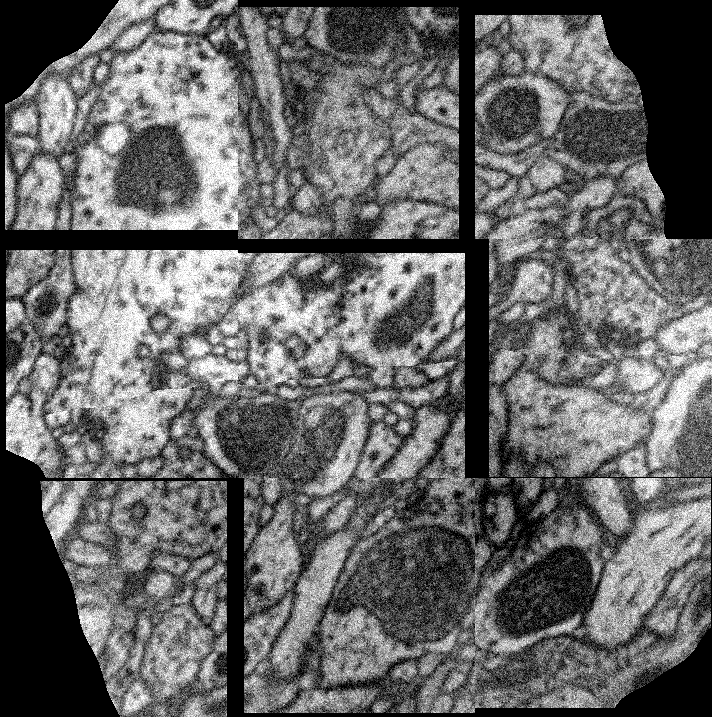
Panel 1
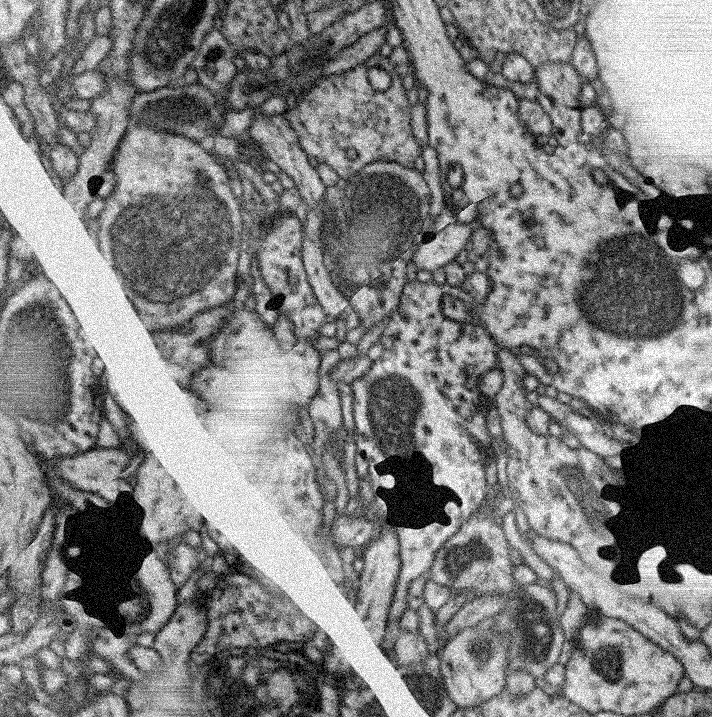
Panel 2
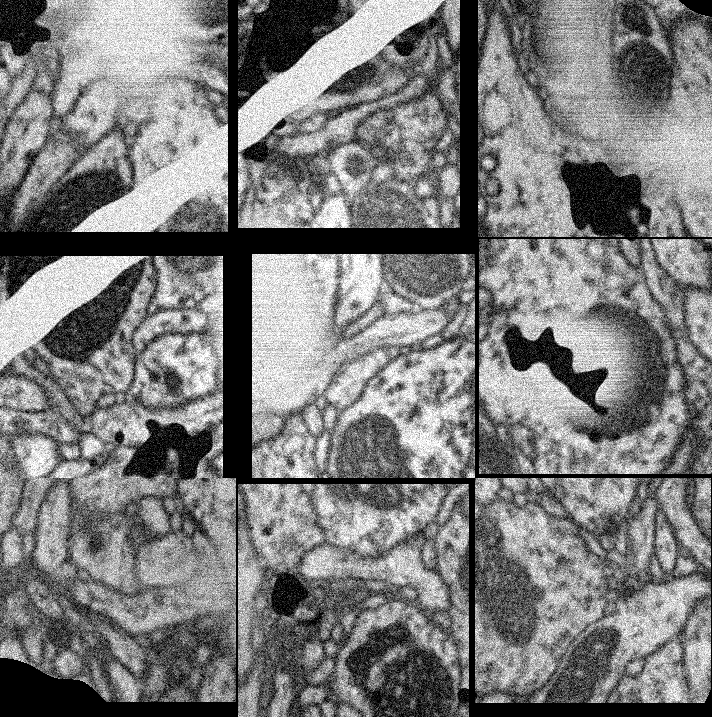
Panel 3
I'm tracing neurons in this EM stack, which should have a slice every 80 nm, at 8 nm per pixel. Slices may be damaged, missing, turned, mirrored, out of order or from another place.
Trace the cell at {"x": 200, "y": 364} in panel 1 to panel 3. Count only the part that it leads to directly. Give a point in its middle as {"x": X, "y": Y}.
{"x": 127, "y": 425}

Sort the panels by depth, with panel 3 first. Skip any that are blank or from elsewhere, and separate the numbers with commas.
3, 2, 1

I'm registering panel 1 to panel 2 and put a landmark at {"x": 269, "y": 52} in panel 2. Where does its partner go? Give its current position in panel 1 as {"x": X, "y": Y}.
{"x": 188, "y": 617}

